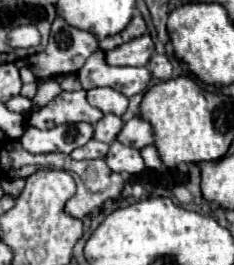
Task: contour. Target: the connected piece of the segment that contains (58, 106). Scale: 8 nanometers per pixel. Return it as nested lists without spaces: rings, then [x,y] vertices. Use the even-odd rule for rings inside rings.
[[[62,91],[46,107],[42,107],[36,113],[30,113],[28,125],[40,129],[52,129],[62,123],[80,123],[80,121],[94,125],[102,117],[104,113],[86,101],[86,91],[74,91],[74,93]]]

